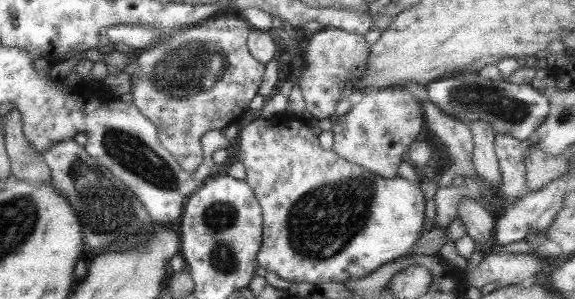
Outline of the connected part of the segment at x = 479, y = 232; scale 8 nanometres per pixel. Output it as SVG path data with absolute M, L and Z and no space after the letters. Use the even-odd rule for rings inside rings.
M465 199L459 203L458 218L465 223L466 233L475 240L479 249L489 250L497 216L487 210L480 201Z

